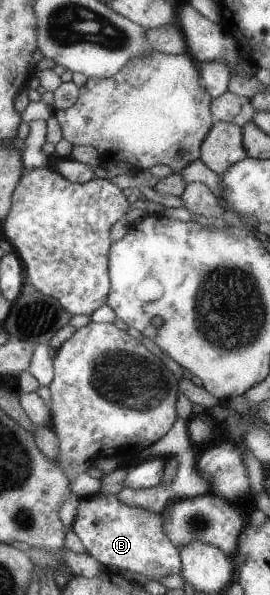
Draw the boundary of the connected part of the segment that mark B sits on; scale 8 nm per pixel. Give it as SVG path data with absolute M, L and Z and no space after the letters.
M96 493L81 500L72 530L81 536L87 552L97 558L105 570L127 570L152 577L180 575L183 569L181 549L166 532L164 520L160 513L122 502L118 495Z

